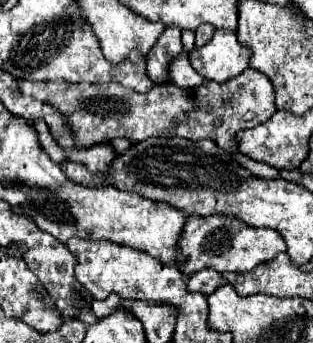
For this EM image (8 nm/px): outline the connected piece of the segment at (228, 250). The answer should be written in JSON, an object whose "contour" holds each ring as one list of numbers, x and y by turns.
{"contour":[[188,217,184,235,180,239,180,271,196,273,204,267,224,271,252,271,258,263,270,261,274,255,286,251,284,239,272,229,252,229,236,217]]}

